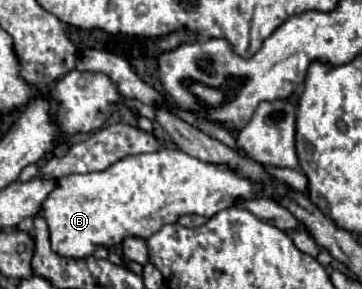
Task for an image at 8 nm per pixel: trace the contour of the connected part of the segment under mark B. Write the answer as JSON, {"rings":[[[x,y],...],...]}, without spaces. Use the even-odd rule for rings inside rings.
{"rings":[[[164,148],[152,154],[138,154],[138,156],[122,158],[102,172],[70,174],[70,176],[58,178],[58,186],[42,204],[40,214],[48,222],[52,250],[60,256],[84,258],[84,256],[90,256],[98,244],[110,248],[110,246],[120,244],[126,236],[138,236],[146,240],[154,232],[158,232],[164,224],[176,222],[178,216],[184,216],[184,214],[200,214],[200,216],[212,218],[216,212],[236,206],[238,200],[252,200],[252,198],[282,200],[290,192],[292,190],[284,180],[256,182],[256,180],[250,180],[248,176],[238,174],[238,170],[230,168],[228,164],[212,164],[212,162],[192,158],[178,148]]]}

